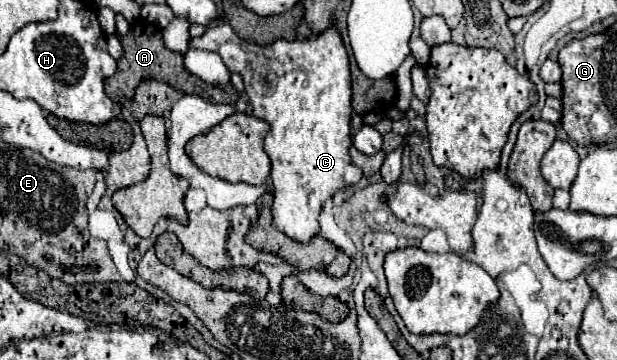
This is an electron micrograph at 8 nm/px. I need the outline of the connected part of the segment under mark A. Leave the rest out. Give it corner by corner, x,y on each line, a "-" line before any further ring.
140,20
136,24
130,26
130,32
126,36
120,38
122,46
124,46
124,56
118,60
118,70
114,76
110,76
106,80
106,94
110,98
114,98
116,102
122,102
122,100
130,100
134,96
134,90
140,82
144,80
160,80
160,82
166,82
170,84
172,88
184,92
184,94
194,94
194,96
200,96
204,98
206,102
212,102
212,104
232,104
238,100
238,92
232,88
232,84
226,84
222,86
222,90
216,86
208,86
206,82
202,82
198,76
190,74
184,70
182,66
182,54
178,52
172,52
168,50
164,44
162,44
162,32
160,28
148,24
146,20

